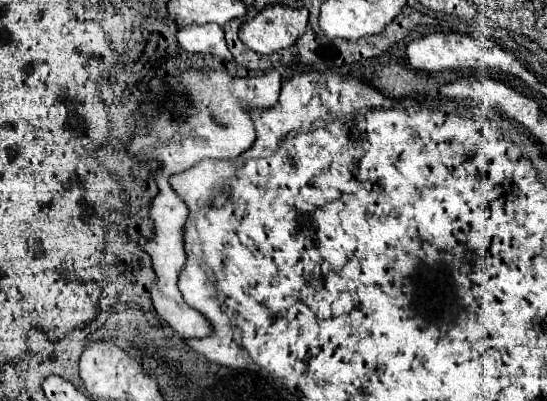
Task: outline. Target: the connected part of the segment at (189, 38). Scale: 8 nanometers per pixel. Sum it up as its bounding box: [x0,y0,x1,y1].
[179,24,233,62]

